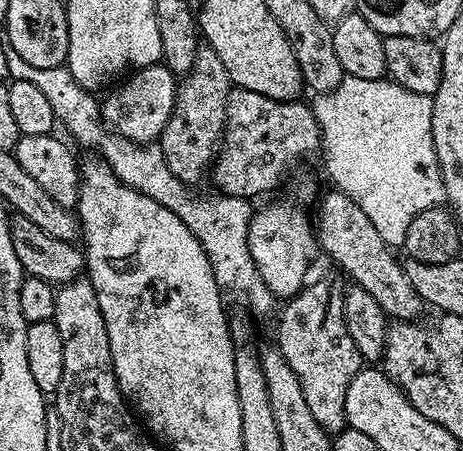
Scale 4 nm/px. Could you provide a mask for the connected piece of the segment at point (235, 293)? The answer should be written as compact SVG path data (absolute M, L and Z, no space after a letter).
M20 63L17 68L18 79L25 82L33 82L49 98L49 106L53 106L53 114L60 125L67 127L66 135L84 144L87 148L99 148L98 155L106 160L115 171L115 177L122 184L128 184L136 188L141 194L161 202L201 242L205 254L211 263L213 278L217 286L228 297L236 300L236 305L250 310L252 313L267 312L274 304L276 297L265 286L265 282L259 277L257 266L251 257L249 250L249 226L253 215L252 201L246 196L190 196L188 185L182 184L175 177L173 170L163 160L163 151L157 146L140 146L133 140L125 140L122 136L108 130L101 115L101 104L92 93L82 88L73 78L73 74L66 68L38 68Z

